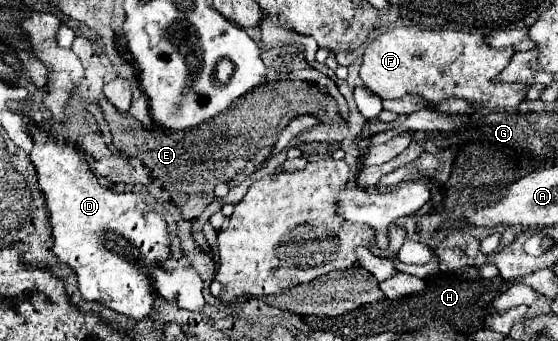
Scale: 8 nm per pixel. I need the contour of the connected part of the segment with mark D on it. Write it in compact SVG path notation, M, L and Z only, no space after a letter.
M36 124L30 126L30 134L34 138L30 158L48 202L54 236L52 250L76 272L82 298L100 302L134 320L148 318L156 296L150 284L150 268L170 256L170 238L164 218L154 212L140 194L112 192L100 186L78 148L58 144Z

